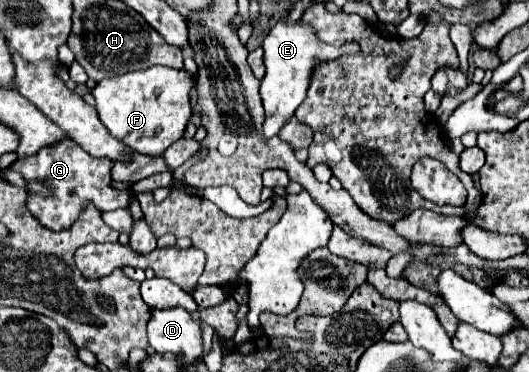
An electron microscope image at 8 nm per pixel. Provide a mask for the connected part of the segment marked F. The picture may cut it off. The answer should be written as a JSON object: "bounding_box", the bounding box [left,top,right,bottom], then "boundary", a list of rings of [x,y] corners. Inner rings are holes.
{"bounding_box":[92,65,196,155],"boundary":[[[156,65],[144,71],[126,73],[122,77],[102,79],[92,89],[92,95],[96,99],[100,121],[116,139],[140,153],[162,155],[184,135],[186,123],[192,117],[192,87],[196,87],[196,77],[186,69],[176,71],[172,67]]]}

